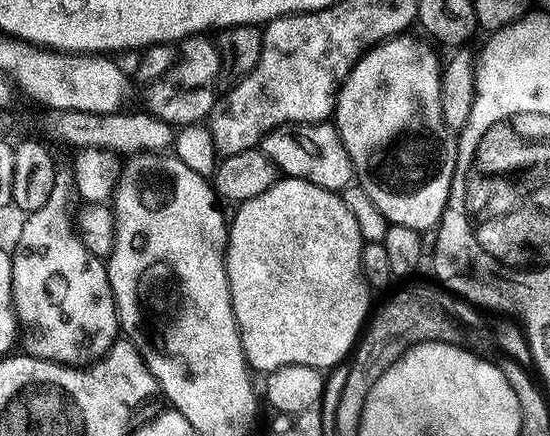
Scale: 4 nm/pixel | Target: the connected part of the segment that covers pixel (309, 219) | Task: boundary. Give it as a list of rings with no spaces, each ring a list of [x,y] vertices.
[[[279,178],[264,193],[244,200],[235,209],[227,233],[227,277],[248,365],[256,373],[266,374],[290,364],[328,370],[346,356],[348,359],[372,311],[373,292],[361,270],[365,241],[342,195],[313,182]]]

